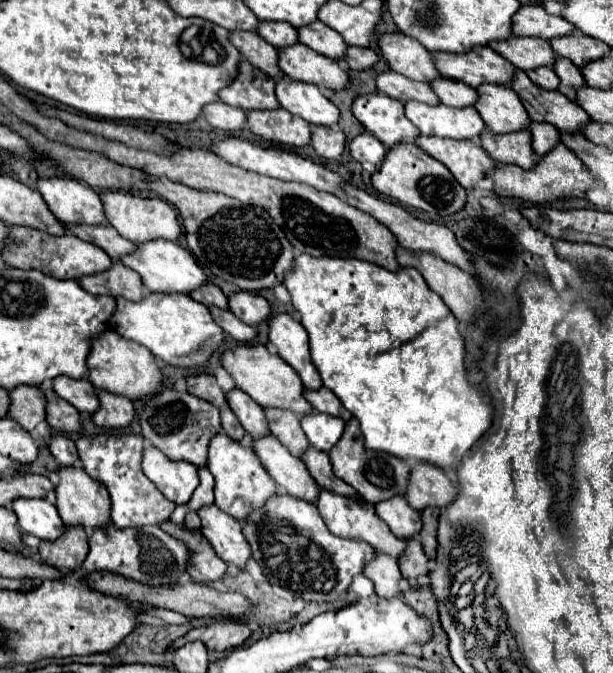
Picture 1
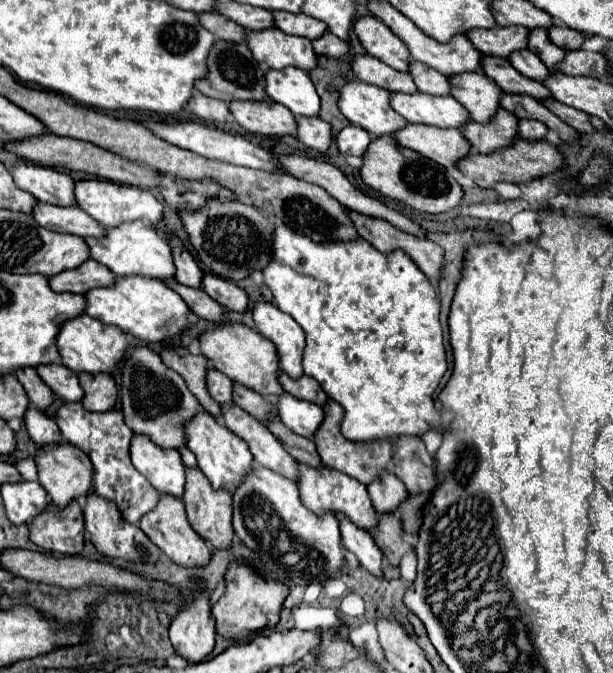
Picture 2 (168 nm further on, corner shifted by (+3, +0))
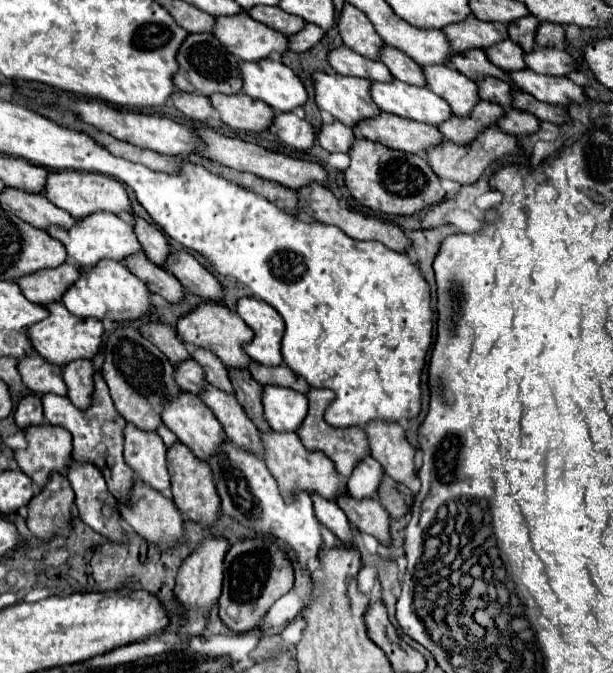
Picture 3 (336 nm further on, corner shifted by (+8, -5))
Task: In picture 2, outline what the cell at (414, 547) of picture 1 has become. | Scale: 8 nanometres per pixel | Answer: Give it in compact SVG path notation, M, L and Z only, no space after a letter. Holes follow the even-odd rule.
M381 515L379 517L379 531L373 535L377 545L381 547L385 559L391 567L399 567L401 557L411 553L413 547L403 539L403 527L401 521L395 515Z

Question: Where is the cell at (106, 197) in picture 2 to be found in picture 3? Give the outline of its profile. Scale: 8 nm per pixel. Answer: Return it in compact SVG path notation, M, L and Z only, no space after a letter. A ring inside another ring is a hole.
M52 170L44 184L44 196L74 218L88 216L90 212L124 214L130 210L130 198L128 198L128 192L124 190L124 186L114 178L108 178L104 174L94 174L94 172L76 172L76 170L54 172Z

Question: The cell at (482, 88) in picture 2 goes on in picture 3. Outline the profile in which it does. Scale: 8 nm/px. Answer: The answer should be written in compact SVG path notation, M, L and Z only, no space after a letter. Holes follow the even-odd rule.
M444 64L422 66L426 84L434 94L444 98L456 116L468 116L478 102L476 82Z

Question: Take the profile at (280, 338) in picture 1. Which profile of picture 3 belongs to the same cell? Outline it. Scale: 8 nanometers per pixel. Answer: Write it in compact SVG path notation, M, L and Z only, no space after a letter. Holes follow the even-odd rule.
M254 296L240 298L236 304L236 312L254 332L252 342L244 344L242 350L260 364L266 366L282 364L280 354L280 338L284 332L282 316L270 304Z

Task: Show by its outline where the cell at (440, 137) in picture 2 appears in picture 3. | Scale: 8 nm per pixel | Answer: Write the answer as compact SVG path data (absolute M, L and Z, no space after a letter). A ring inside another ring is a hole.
M380 112L374 118L358 122L354 130L372 142L380 142L388 148L412 154L422 154L426 148L438 144L444 138L436 126L406 120L402 116L394 116L388 112Z

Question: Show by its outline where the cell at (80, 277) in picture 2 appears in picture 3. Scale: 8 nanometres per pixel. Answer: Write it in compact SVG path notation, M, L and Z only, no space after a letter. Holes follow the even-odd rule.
M60 264L58 268L46 268L32 272L22 278L14 278L22 290L22 294L34 302L34 304L46 304L46 302L56 302L62 298L66 288L74 284L74 280L80 276L78 266L72 264Z

